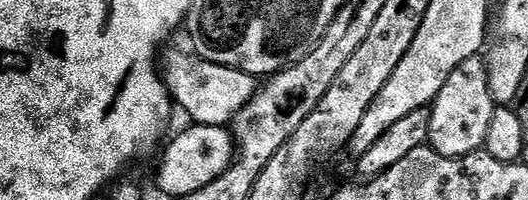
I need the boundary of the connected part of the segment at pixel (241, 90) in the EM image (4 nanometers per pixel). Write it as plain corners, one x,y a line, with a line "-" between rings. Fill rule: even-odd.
192,51
164,54
163,80
176,108
178,105
190,117
188,120
198,125
228,126
259,88
258,78
251,74
204,61

